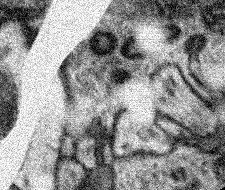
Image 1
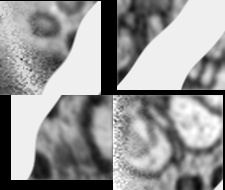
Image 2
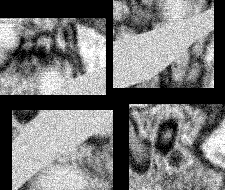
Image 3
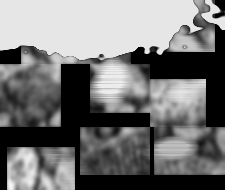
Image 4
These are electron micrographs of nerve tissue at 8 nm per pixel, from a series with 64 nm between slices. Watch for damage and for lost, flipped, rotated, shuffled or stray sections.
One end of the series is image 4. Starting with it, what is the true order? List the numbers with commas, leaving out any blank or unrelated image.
4, 1, 2, 3

